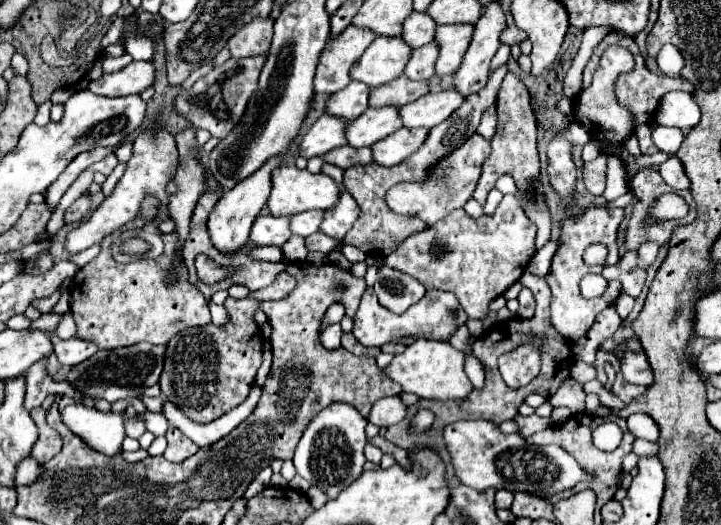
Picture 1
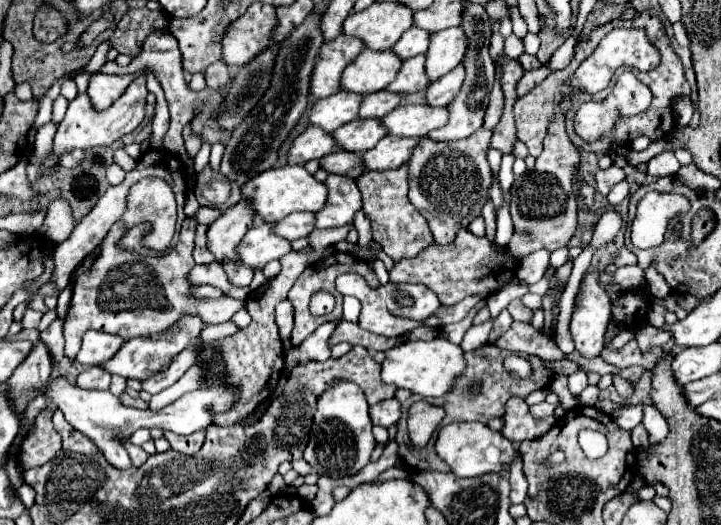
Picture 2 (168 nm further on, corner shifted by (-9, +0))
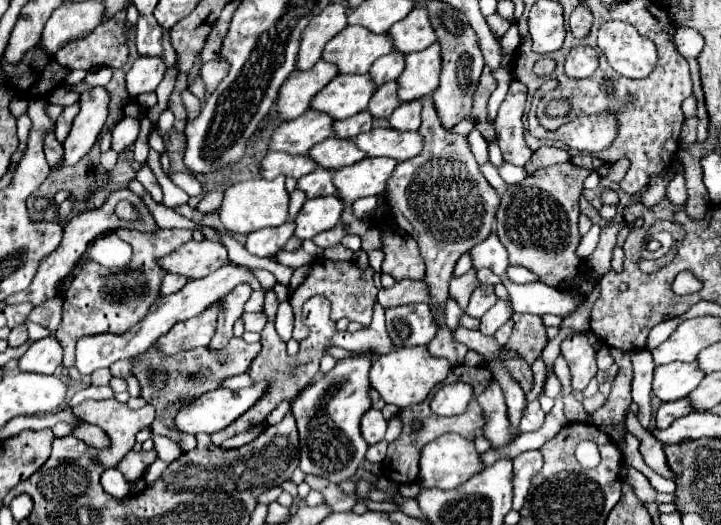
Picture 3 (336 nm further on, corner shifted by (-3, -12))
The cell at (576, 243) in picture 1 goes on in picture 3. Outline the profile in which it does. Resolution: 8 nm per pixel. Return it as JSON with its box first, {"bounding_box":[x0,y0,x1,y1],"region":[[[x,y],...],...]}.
{"bounding_box":[561,336,597,390],"region":[[[569,336],[561,342],[561,354],[569,364],[573,376],[573,390],[583,390],[597,372],[595,348],[589,344],[587,336]]]}

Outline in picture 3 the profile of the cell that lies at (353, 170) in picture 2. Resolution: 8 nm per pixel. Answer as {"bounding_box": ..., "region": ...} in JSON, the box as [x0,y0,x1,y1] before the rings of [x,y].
{"bounding_box":[297,168,335,198],"region":[[[315,168],[311,174],[297,180],[297,188],[307,194],[307,198],[319,198],[319,196],[331,196],[335,194],[335,186],[331,182],[333,172]]]}

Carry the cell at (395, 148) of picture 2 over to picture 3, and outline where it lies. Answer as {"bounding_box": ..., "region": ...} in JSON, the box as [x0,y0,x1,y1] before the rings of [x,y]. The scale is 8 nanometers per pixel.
{"bounding_box":[333,158,397,204],"region":[[[363,158],[347,168],[333,172],[333,184],[337,196],[345,204],[353,204],[365,196],[377,196],[385,192],[385,182],[391,176],[391,170],[397,166],[391,158]]]}

